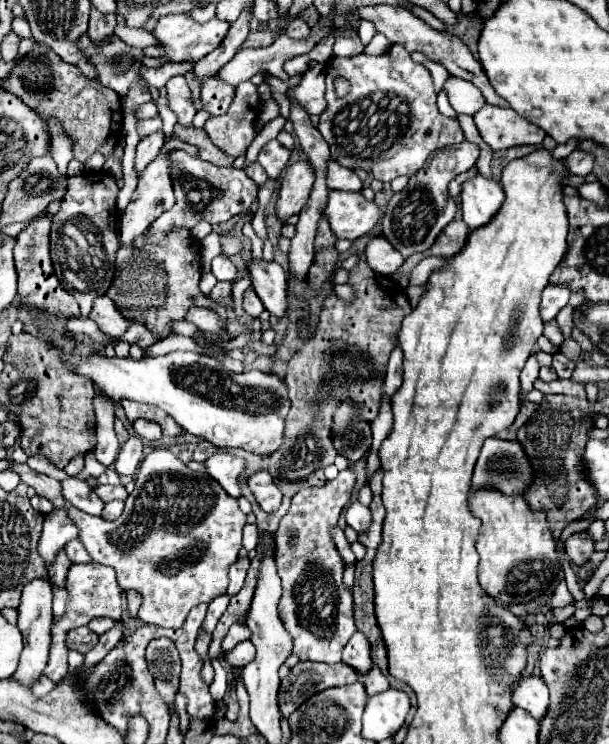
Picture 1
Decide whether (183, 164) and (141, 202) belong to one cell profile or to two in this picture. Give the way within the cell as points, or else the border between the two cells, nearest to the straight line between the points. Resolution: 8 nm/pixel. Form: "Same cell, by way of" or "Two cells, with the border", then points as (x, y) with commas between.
Two cells, with the border (143, 236), (148, 226), (156, 218), (159, 218), (164, 212), (171, 210), (174, 204), (176, 204), (173, 185), (173, 158), (171, 157), (175, 151)

